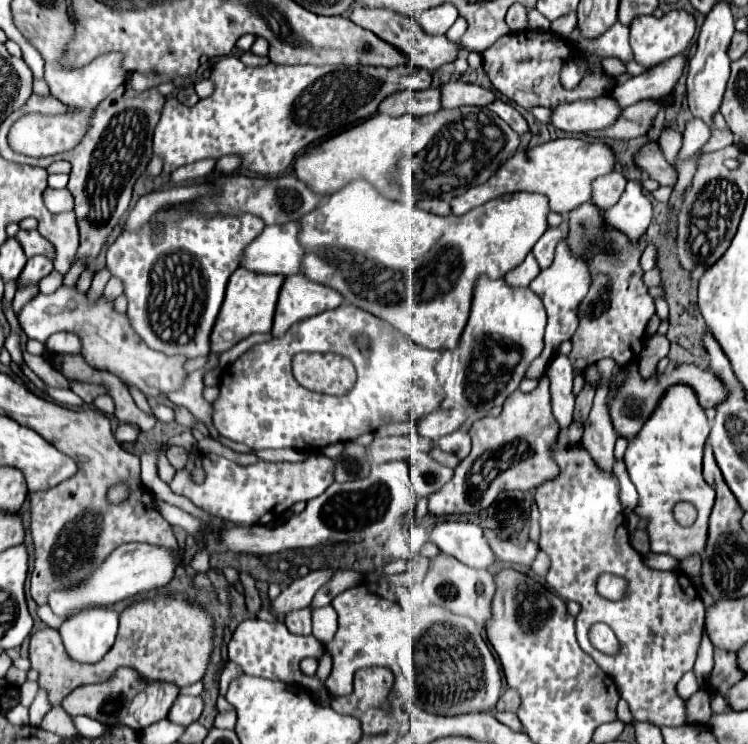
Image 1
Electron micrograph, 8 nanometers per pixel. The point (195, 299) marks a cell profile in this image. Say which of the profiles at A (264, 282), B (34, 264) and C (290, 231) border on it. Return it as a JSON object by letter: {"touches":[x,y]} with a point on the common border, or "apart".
{"A":{"touches":[220,308]},"B":"apart","C":{"touches":[249,243]}}

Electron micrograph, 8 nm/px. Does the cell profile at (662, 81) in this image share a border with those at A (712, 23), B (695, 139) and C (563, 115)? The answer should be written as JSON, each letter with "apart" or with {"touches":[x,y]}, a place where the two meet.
{"A":{"touches":[686,66]},"B":"apart","C":{"touches":[616,101]}}

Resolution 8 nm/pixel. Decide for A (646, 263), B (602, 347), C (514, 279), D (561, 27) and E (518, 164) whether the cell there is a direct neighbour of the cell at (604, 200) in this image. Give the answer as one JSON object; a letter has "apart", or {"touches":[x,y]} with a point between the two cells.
{"A":"apart","B":{"touches":[594,205]},"C":"apart","D":"apart","E":{"touches":[595,179]}}

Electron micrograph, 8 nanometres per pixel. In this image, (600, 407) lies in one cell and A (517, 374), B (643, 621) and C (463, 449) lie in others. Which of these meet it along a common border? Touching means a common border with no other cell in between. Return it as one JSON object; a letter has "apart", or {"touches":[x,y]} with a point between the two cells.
{"A":"apart","B":{"touches":[592,459]},"C":"apart"}

